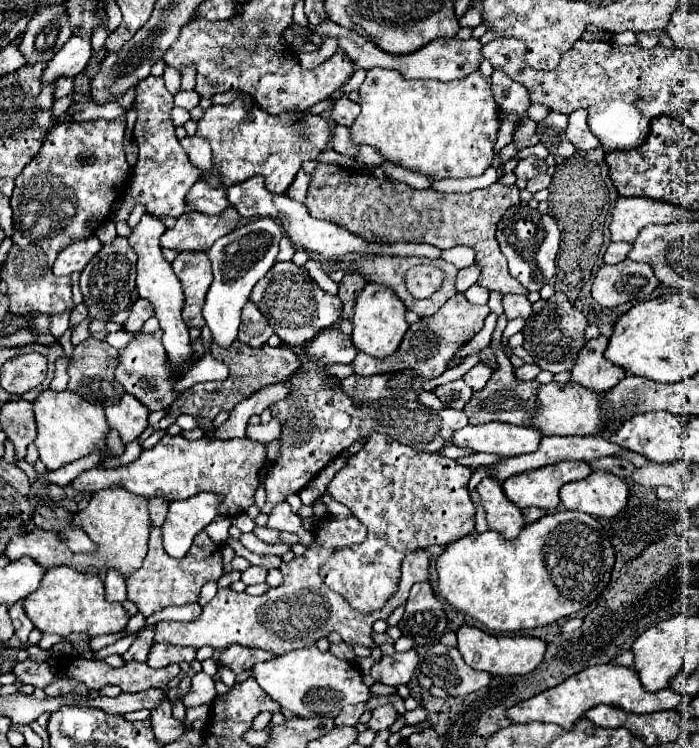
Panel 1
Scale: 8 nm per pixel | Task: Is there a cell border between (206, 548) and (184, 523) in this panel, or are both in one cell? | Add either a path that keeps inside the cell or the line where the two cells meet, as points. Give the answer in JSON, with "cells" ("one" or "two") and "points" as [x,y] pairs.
{"cells":"two","points":[[160,527],[165,552],[169,556],[178,559],[187,555],[197,534],[205,529]]}

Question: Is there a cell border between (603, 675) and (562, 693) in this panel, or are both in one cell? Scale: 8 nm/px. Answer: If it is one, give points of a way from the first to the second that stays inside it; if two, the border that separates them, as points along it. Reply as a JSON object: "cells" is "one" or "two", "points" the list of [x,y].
{"cells":"one","points":[[584,704]]}

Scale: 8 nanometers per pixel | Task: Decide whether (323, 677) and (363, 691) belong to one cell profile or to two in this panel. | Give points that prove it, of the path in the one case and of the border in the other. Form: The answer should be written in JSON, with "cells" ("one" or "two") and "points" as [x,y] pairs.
{"cells":"one","points":[[352,688]]}

